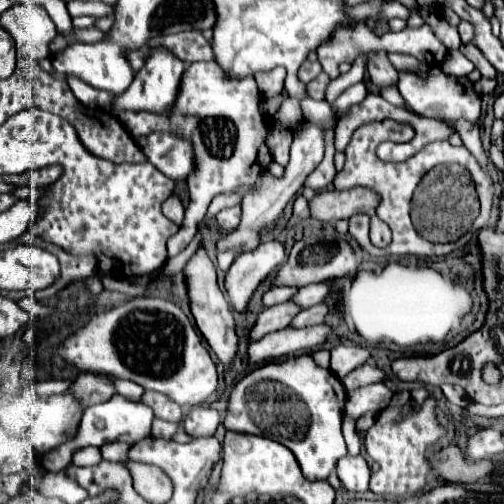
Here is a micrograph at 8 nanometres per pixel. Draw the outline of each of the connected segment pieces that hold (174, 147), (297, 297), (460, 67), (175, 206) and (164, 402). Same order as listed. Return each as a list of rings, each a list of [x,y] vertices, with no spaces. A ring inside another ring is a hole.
[[[154,132],[138,138],[138,146],[148,160],[172,180],[186,180],[194,170],[194,150],[188,140],[176,138],[168,132]]]
[[[324,282],[318,284],[308,284],[304,288],[298,288],[296,294],[290,298],[290,302],[298,304],[300,308],[310,308],[314,304],[320,304],[328,294],[328,286]]]
[[[452,50],[442,64],[454,76],[468,76],[474,70],[474,64],[460,50]]]
[[[172,194],[172,196],[164,202],[162,212],[164,212],[170,220],[174,220],[176,224],[180,224],[180,222],[184,220],[184,206],[182,206],[182,202],[180,202],[180,198],[178,198],[176,194]]]
[[[144,392],[142,402],[154,410],[156,418],[168,420],[168,422],[180,422],[182,420],[182,408],[176,406],[170,398],[166,398],[160,392]]]

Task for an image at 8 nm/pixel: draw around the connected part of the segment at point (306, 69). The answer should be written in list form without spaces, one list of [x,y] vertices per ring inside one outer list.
[[[306,60],[306,62],[302,62],[302,66],[300,66],[300,72],[298,72],[298,78],[302,80],[302,82],[310,82],[310,80],[314,80],[318,74],[322,72],[322,66],[320,66],[320,62],[310,62],[310,60]]]

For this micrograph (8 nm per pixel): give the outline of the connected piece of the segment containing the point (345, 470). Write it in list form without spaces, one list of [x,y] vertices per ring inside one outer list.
[[[358,454],[358,456],[340,458],[340,462],[336,462],[336,472],[346,490],[356,490],[356,492],[368,490],[370,468],[364,456]]]

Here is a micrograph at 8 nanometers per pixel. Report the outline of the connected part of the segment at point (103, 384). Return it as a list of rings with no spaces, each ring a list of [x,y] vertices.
[[[92,374],[76,376],[76,380],[70,386],[70,394],[84,406],[84,410],[88,406],[104,402],[106,398],[112,398],[114,392],[116,390],[110,384],[110,380],[100,378],[100,376],[92,376]]]

